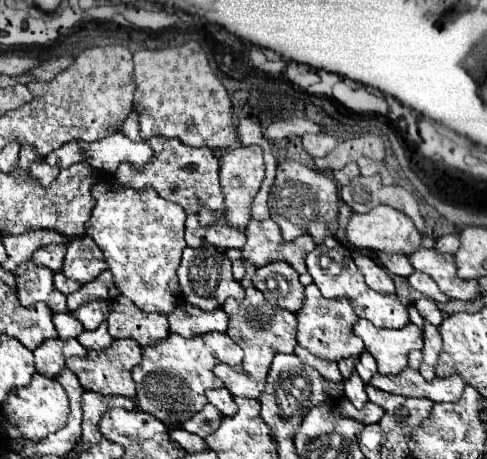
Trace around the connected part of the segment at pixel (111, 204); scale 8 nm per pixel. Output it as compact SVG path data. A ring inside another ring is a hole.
M114 180L96 182L92 188L96 206L92 218L86 224L86 236L90 236L104 252L106 264L114 274L120 294L130 298L144 312L170 314L182 300L178 288L176 268L180 264L184 242L184 210L160 198L152 188L138 192L122 188Z

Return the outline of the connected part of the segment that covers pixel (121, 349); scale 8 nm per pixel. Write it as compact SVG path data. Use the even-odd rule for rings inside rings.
M126 338L126 340L114 340L110 348L104 348L102 352L88 352L88 358L68 358L66 368L72 370L80 386L88 392L98 392L104 396L124 396L134 398L134 380L132 380L132 368L142 360L142 348L138 342Z

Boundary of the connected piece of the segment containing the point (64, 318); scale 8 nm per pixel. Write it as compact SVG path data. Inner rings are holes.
M66 312L66 314L58 314L58 316L54 316L52 320L54 320L54 326L56 326L56 330L58 330L60 340L78 338L78 336L84 332L82 324L78 324L78 320L74 320L68 312Z

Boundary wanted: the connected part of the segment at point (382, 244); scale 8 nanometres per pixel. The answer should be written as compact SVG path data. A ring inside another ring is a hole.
M376 206L374 210L370 210L368 214L354 214L346 226L346 238L354 248L366 248L366 250L382 250L382 252L402 252L402 254L410 254L414 250L420 248L420 240L422 234L414 228L412 220L390 208L390 206Z

